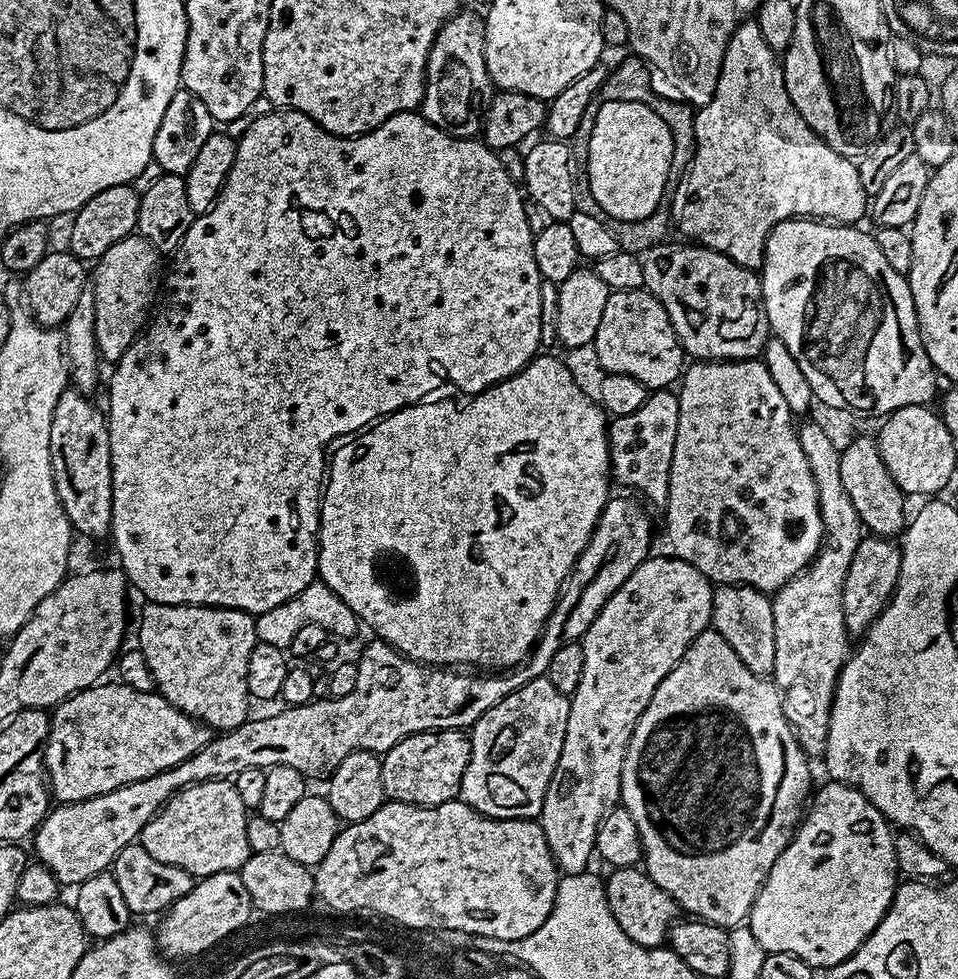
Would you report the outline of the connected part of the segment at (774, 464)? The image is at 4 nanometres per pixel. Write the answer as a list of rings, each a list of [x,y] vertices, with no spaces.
[[[763,359],[755,360],[709,360],[692,362],[683,369],[682,379],[678,384],[680,413],[678,414],[678,434],[674,442],[674,458],[670,462],[670,490],[668,491],[668,540],[672,543],[671,551],[690,566],[707,576],[717,585],[749,584],[760,592],[776,593],[790,578],[794,578],[801,570],[807,568],[824,543],[824,523],[818,502],[818,486],[814,482],[814,474],[810,470],[808,455],[802,450],[802,442],[797,425],[792,425],[794,414],[786,406],[786,398],[782,398],[778,386],[774,386],[774,378],[770,378],[770,370],[766,370]]]

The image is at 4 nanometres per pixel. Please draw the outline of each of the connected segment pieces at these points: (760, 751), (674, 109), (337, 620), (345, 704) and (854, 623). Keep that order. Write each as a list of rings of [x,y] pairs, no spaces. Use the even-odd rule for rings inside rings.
[[[715,630],[702,633],[689,646],[684,657],[672,667],[670,674],[662,678],[658,690],[654,690],[654,698],[650,698],[646,710],[634,726],[622,766],[619,803],[630,812],[634,825],[637,826],[643,848],[643,871],[647,872],[648,877],[662,890],[666,890],[666,894],[674,898],[683,911],[685,908],[689,917],[699,918],[707,924],[717,924],[719,928],[729,930],[747,921],[754,898],[758,898],[758,890],[762,890],[766,874],[770,874],[770,866],[778,862],[778,854],[786,850],[786,846],[796,835],[810,796],[810,792],[804,789],[808,784],[809,757],[801,752],[796,735],[786,722],[786,714],[782,714],[779,691],[768,692],[768,684],[767,679],[755,676],[742,662],[742,658],[738,658],[738,654],[730,650],[730,642],[726,642],[726,638],[722,638]]]
[[[628,54],[612,72],[605,75],[603,86],[599,90],[601,99],[620,100],[630,102],[642,102],[658,114],[658,118],[670,126],[670,138],[674,142],[672,161],[670,162],[670,174],[668,175],[666,190],[670,192],[679,189],[679,182],[684,178],[688,165],[692,163],[692,155],[696,152],[696,112],[688,104],[680,100],[671,100],[668,96],[659,96],[654,92],[652,76],[645,65],[645,59],[635,54]]]
[[[317,578],[294,598],[274,606],[274,610],[259,613],[256,616],[256,638],[259,643],[266,646],[278,646],[288,650],[294,642],[294,634],[298,634],[302,626],[311,624],[322,626],[322,630],[326,630],[329,637],[337,641],[350,639],[359,628],[362,628],[362,622],[354,614],[354,610],[350,610],[350,606],[346,606],[346,602],[342,602],[342,598],[338,598],[338,594],[330,590],[330,586],[326,586],[323,580]]]
[[[613,495],[609,499],[588,545],[560,587],[556,605],[540,631],[536,647],[515,670],[507,674],[471,676],[468,670],[445,670],[440,666],[417,664],[385,640],[372,638],[361,650],[360,660],[355,661],[358,682],[354,682],[350,694],[284,706],[281,712],[261,720],[249,718],[228,732],[213,735],[198,754],[190,754],[190,758],[178,762],[178,766],[170,770],[162,770],[150,778],[130,782],[118,790],[82,802],[57,803],[34,833],[35,859],[51,870],[61,886],[79,886],[86,882],[86,878],[109,871],[118,853],[139,837],[140,831],[155,818],[165,802],[182,788],[207,780],[235,778],[247,768],[267,770],[273,766],[294,766],[294,770],[303,772],[305,777],[323,777],[333,772],[338,762],[351,752],[383,754],[402,742],[404,736],[445,732],[448,728],[471,729],[476,720],[502,702],[504,696],[545,675],[556,651],[583,638],[586,630],[590,630],[590,622],[598,618],[598,610],[606,606],[614,590],[618,590],[622,582],[638,570],[641,562],[648,559],[653,551],[649,509],[639,499],[628,496]]]
[[[871,534],[865,535],[858,550],[854,550],[854,562],[850,562],[850,570],[846,570],[846,582],[842,586],[842,614],[846,630],[853,637],[863,637],[891,600],[900,577],[900,554],[901,549],[895,539]]]

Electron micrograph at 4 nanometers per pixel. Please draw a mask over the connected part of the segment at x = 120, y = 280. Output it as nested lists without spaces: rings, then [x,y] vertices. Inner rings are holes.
[[[133,234],[110,246],[104,257],[95,261],[96,281],[91,281],[90,286],[94,290],[94,338],[98,342],[101,361],[120,360],[145,327],[162,280],[160,260],[161,253],[152,243]]]

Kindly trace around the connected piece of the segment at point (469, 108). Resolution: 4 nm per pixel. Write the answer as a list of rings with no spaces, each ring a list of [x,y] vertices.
[[[459,10],[440,27],[424,71],[424,101],[419,111],[446,134],[472,138],[481,131],[484,110],[494,95],[494,85],[484,57],[484,16]]]

